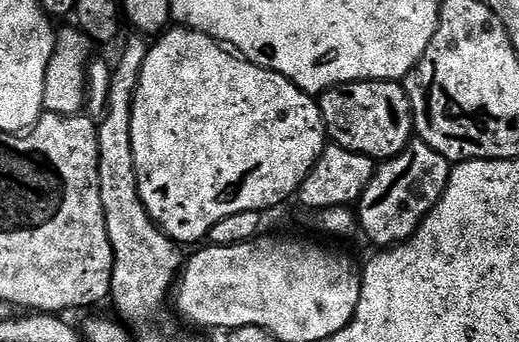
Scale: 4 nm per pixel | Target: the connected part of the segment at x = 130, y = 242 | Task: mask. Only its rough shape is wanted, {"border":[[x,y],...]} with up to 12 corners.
{"border":[[133,36],[97,122],[111,303],[161,314],[183,269],[141,202],[133,94],[150,43]]}

